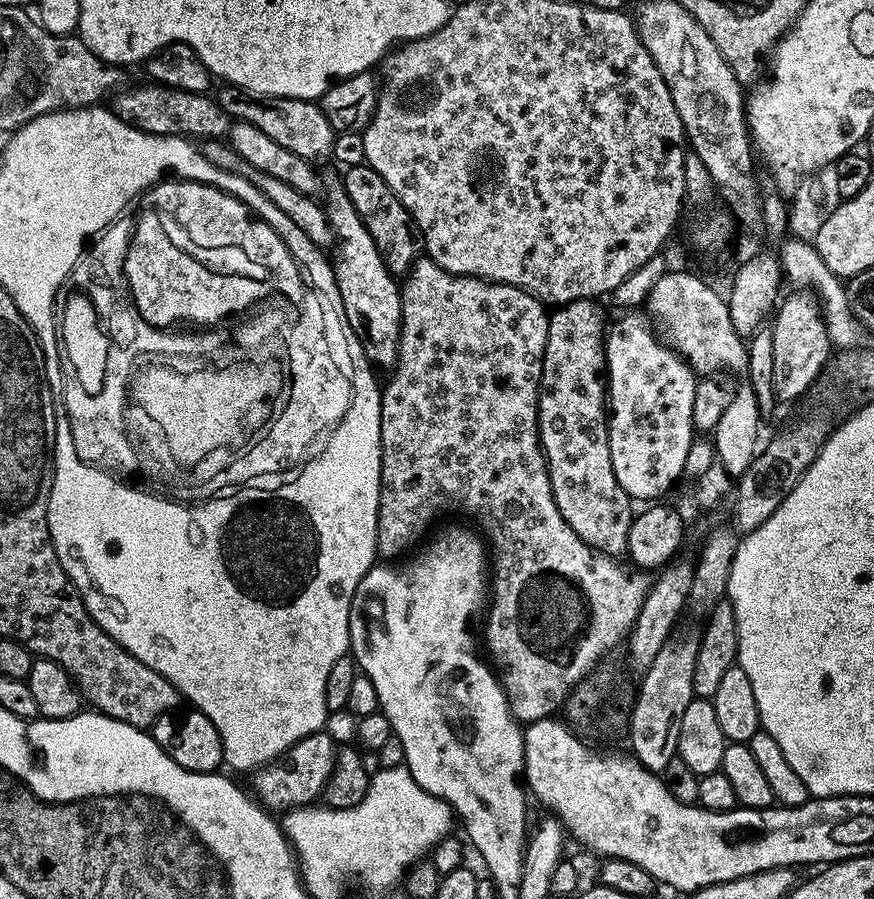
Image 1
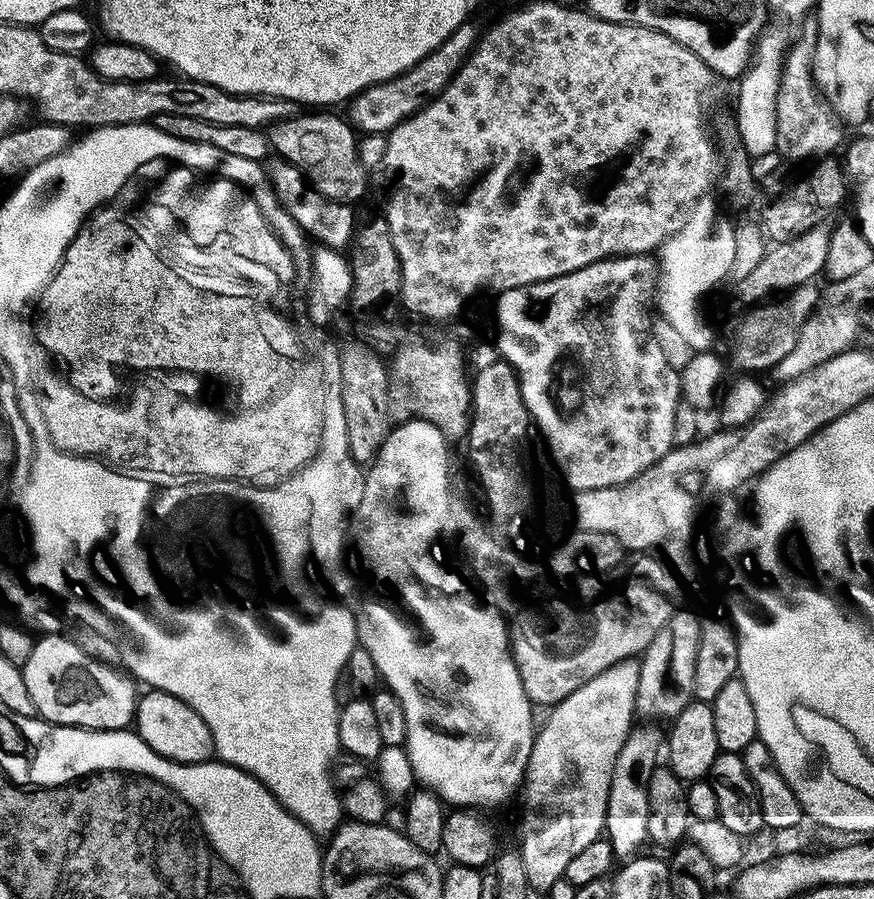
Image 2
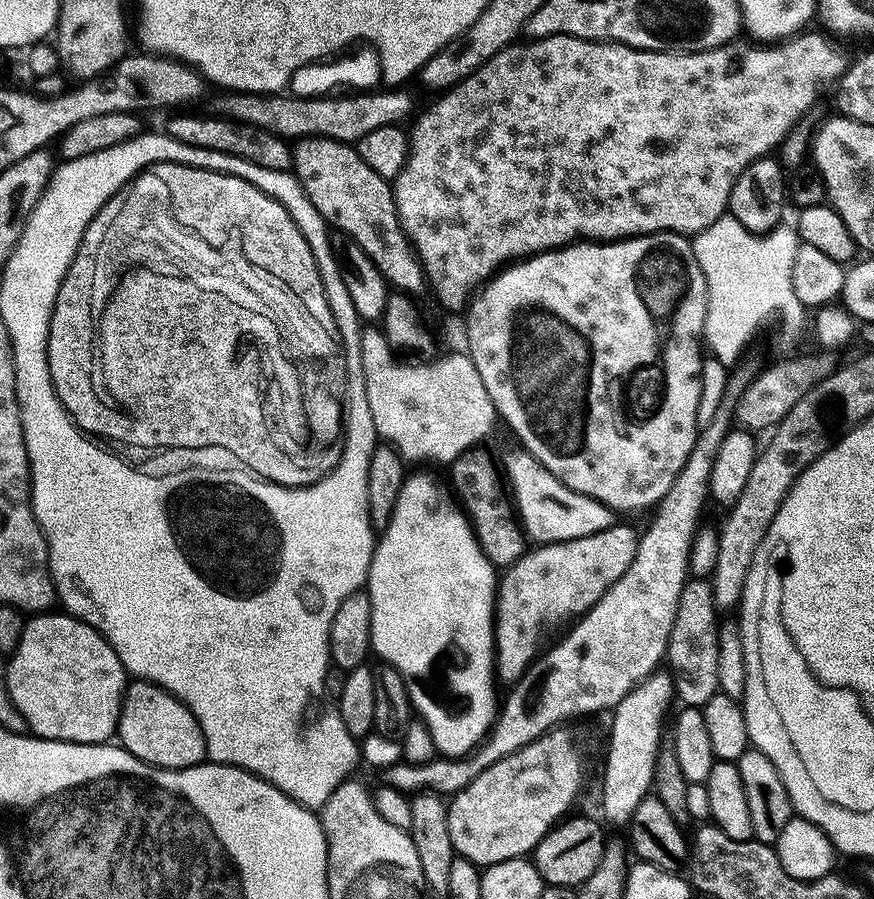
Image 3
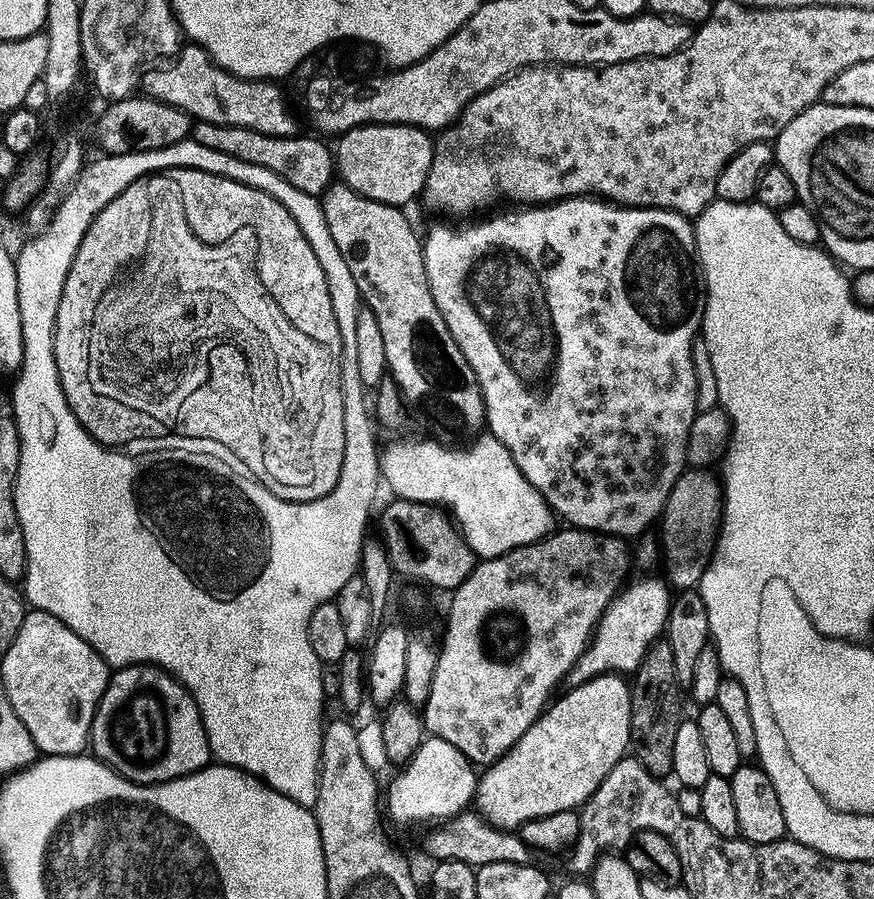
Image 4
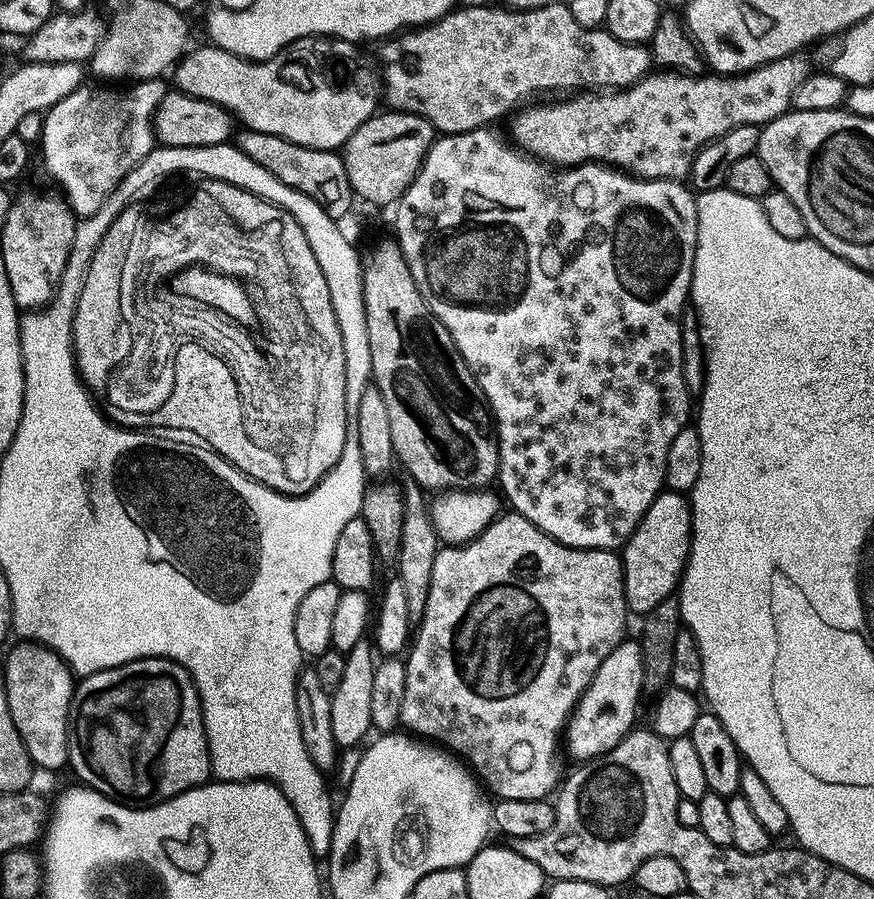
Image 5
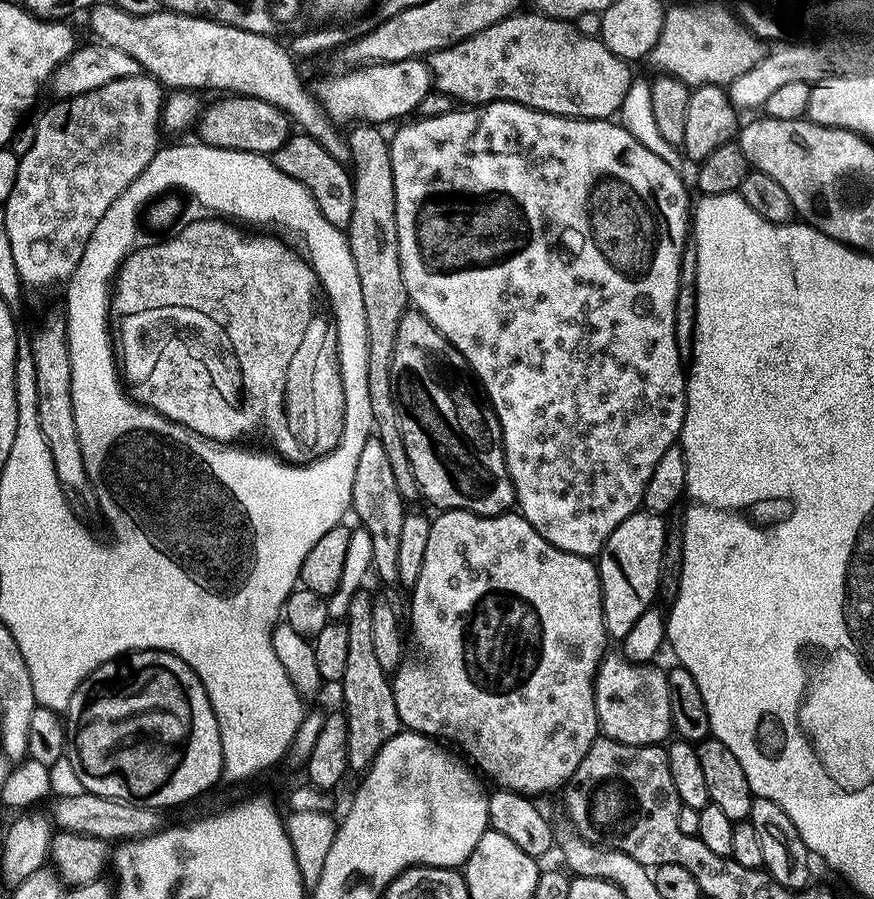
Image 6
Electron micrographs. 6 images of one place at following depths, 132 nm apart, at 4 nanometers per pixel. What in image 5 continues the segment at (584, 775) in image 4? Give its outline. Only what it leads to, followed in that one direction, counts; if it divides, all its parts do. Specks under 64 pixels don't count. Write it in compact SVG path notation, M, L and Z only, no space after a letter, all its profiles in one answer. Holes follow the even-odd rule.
M625 639L624 643L619 644L614 650L614 654L610 654L610 658L606 658L606 662L602 662L602 666L598 670L594 682L588 687L586 694L580 699L580 705L578 705L572 714L570 721L572 756L574 759L580 760L576 762L597 760L600 756L610 754L610 750L614 750L614 746L621 744L637 727L636 715L640 712L640 696L643 697L645 695L643 646L639 639L632 639Z

